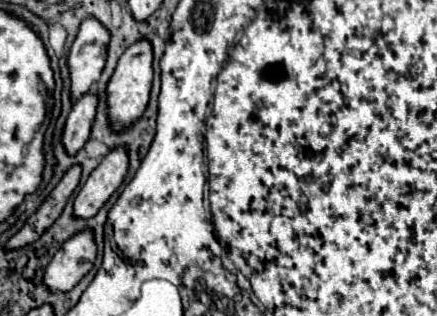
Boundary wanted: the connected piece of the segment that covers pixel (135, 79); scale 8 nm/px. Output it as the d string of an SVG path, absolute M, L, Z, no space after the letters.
M141 39L133 43L119 59L117 69L107 85L107 95L109 95L109 119L113 129L123 129L131 123L135 123L149 101L149 91L153 83L153 47L147 39Z

